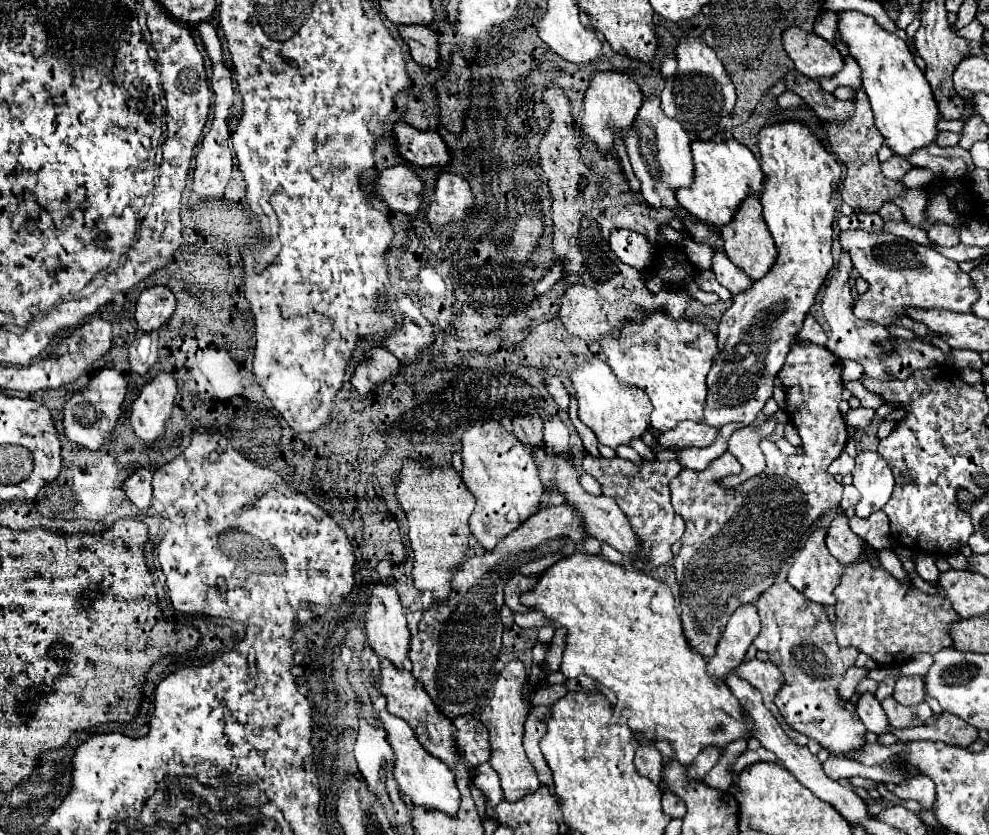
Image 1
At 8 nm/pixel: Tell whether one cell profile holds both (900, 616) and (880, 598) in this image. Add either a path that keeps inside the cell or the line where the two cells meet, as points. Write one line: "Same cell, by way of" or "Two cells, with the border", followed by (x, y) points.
Same cell, by way of (890, 608)

